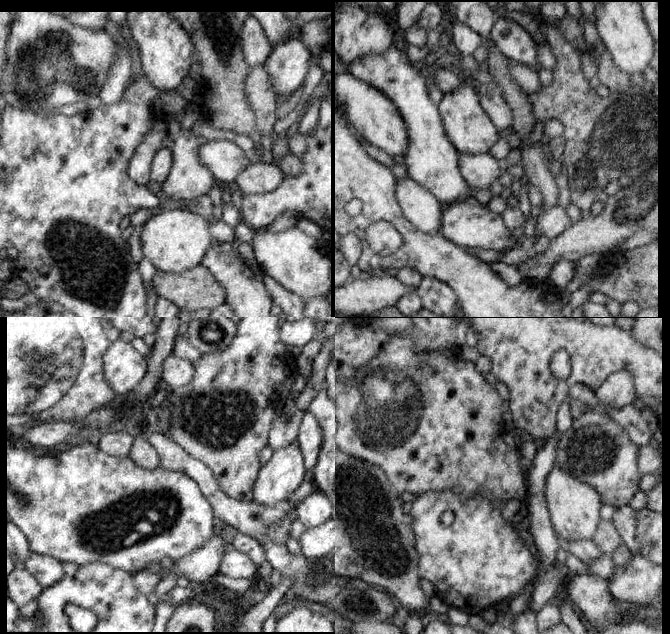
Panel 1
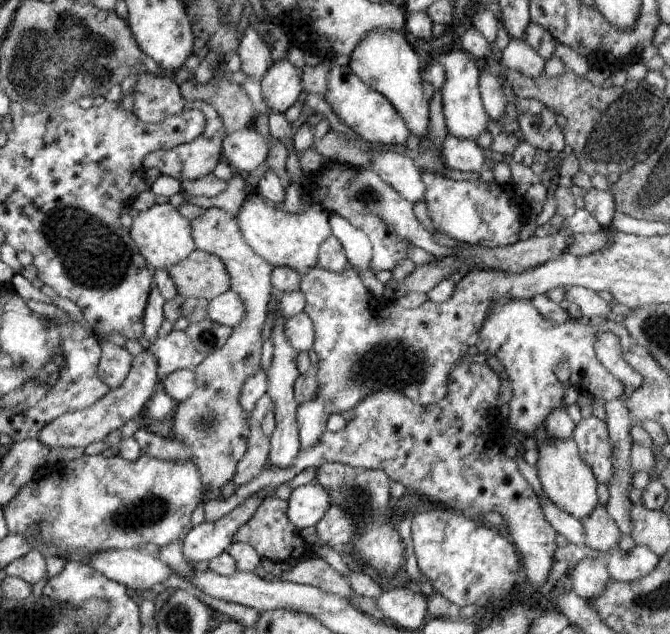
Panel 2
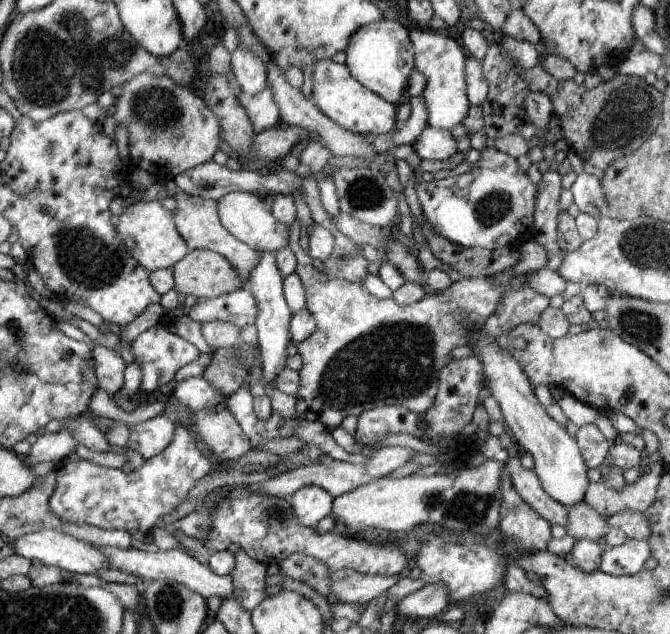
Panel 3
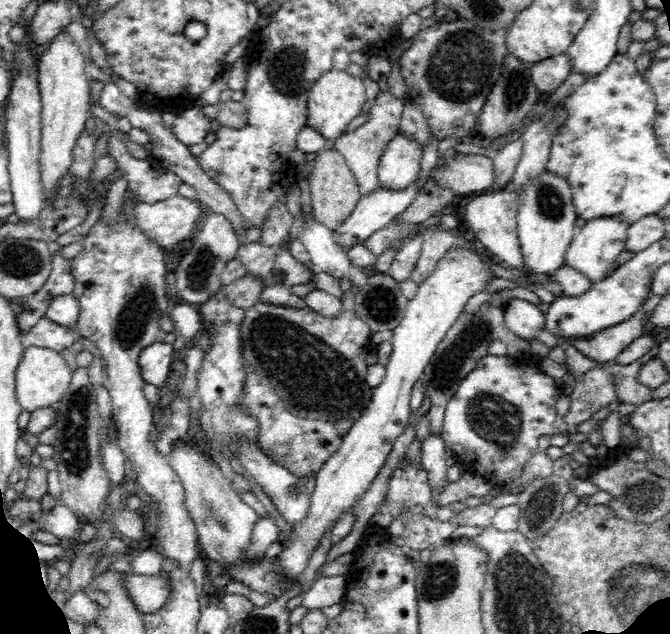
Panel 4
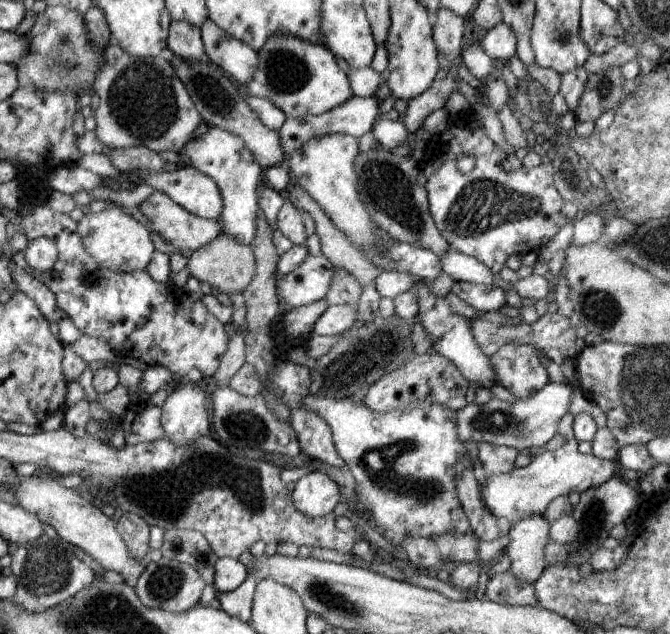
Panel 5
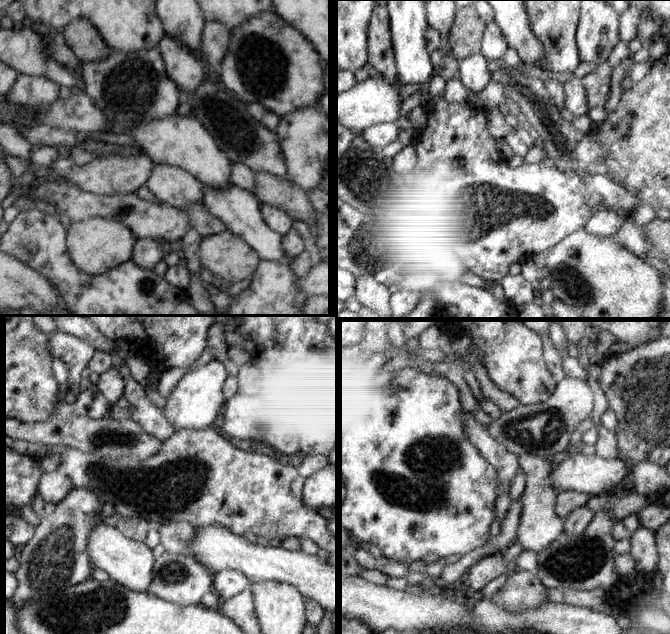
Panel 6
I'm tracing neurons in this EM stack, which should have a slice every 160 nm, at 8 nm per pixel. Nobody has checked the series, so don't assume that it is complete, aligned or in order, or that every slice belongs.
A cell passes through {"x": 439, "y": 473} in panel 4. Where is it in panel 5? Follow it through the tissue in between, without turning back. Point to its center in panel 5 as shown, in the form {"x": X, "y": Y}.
{"x": 464, "y": 269}

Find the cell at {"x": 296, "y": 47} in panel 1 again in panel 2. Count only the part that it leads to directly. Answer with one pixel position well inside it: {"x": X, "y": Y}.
{"x": 281, "y": 86}

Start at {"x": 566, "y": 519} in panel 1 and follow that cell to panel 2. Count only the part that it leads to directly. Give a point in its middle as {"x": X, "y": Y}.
{"x": 566, "y": 479}

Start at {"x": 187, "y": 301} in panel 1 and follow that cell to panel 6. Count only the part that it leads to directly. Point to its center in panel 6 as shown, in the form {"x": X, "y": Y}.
{"x": 225, "y": 255}

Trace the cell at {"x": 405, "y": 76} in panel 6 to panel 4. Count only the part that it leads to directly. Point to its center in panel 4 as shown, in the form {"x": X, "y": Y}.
{"x": 610, "y": 301}

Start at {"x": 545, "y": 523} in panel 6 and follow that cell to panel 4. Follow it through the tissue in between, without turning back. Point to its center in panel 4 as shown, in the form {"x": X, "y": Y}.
{"x": 147, "y": 594}

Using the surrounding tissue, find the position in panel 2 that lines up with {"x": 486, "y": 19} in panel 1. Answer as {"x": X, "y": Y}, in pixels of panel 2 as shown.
{"x": 498, "y": 18}

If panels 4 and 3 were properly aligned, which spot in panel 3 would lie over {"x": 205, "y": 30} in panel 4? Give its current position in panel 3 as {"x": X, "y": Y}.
{"x": 20, "y": 331}

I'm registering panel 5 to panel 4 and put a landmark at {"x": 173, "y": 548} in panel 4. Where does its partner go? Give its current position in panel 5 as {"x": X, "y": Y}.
{"x": 490, "y": 553}

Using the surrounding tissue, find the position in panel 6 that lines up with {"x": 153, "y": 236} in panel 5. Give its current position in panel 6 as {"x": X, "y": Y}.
{"x": 146, "y": 233}

